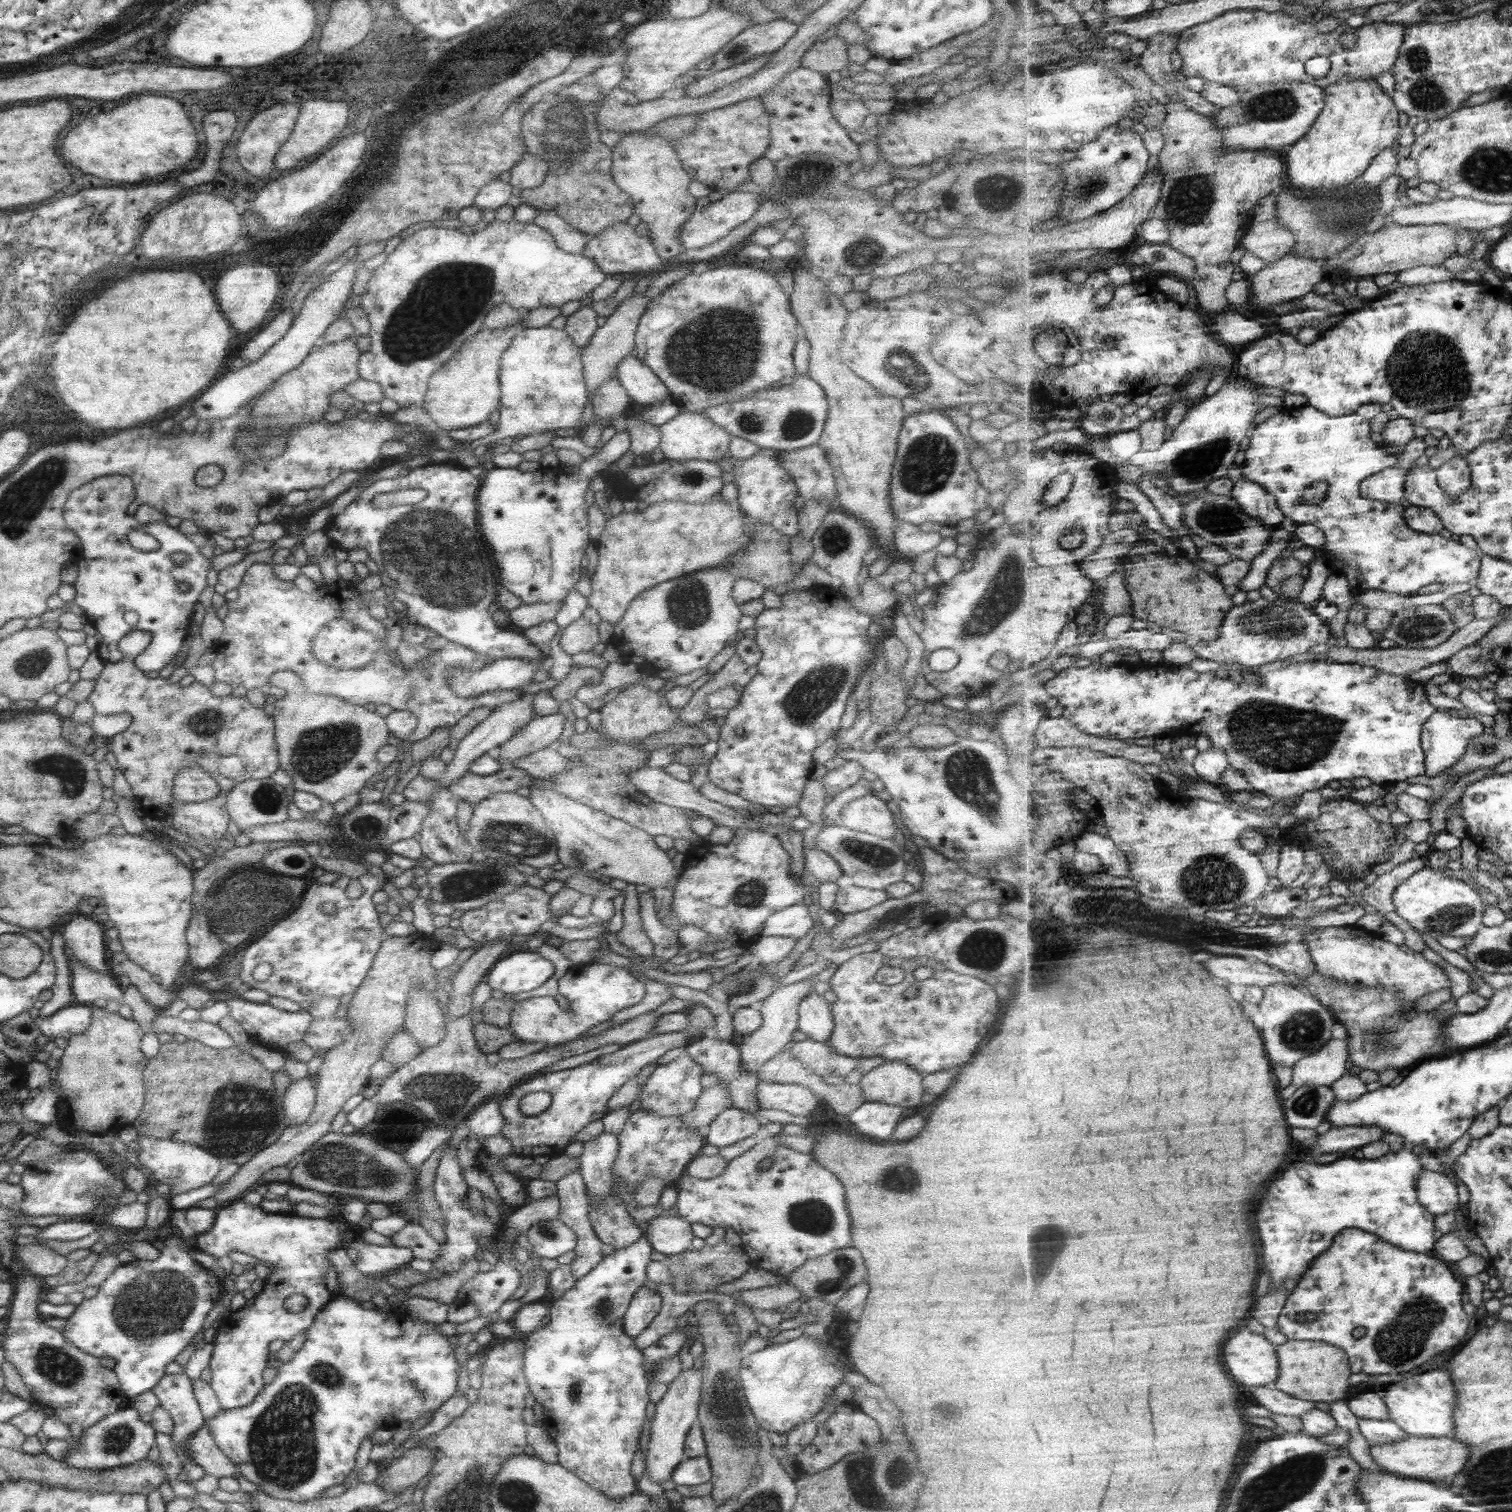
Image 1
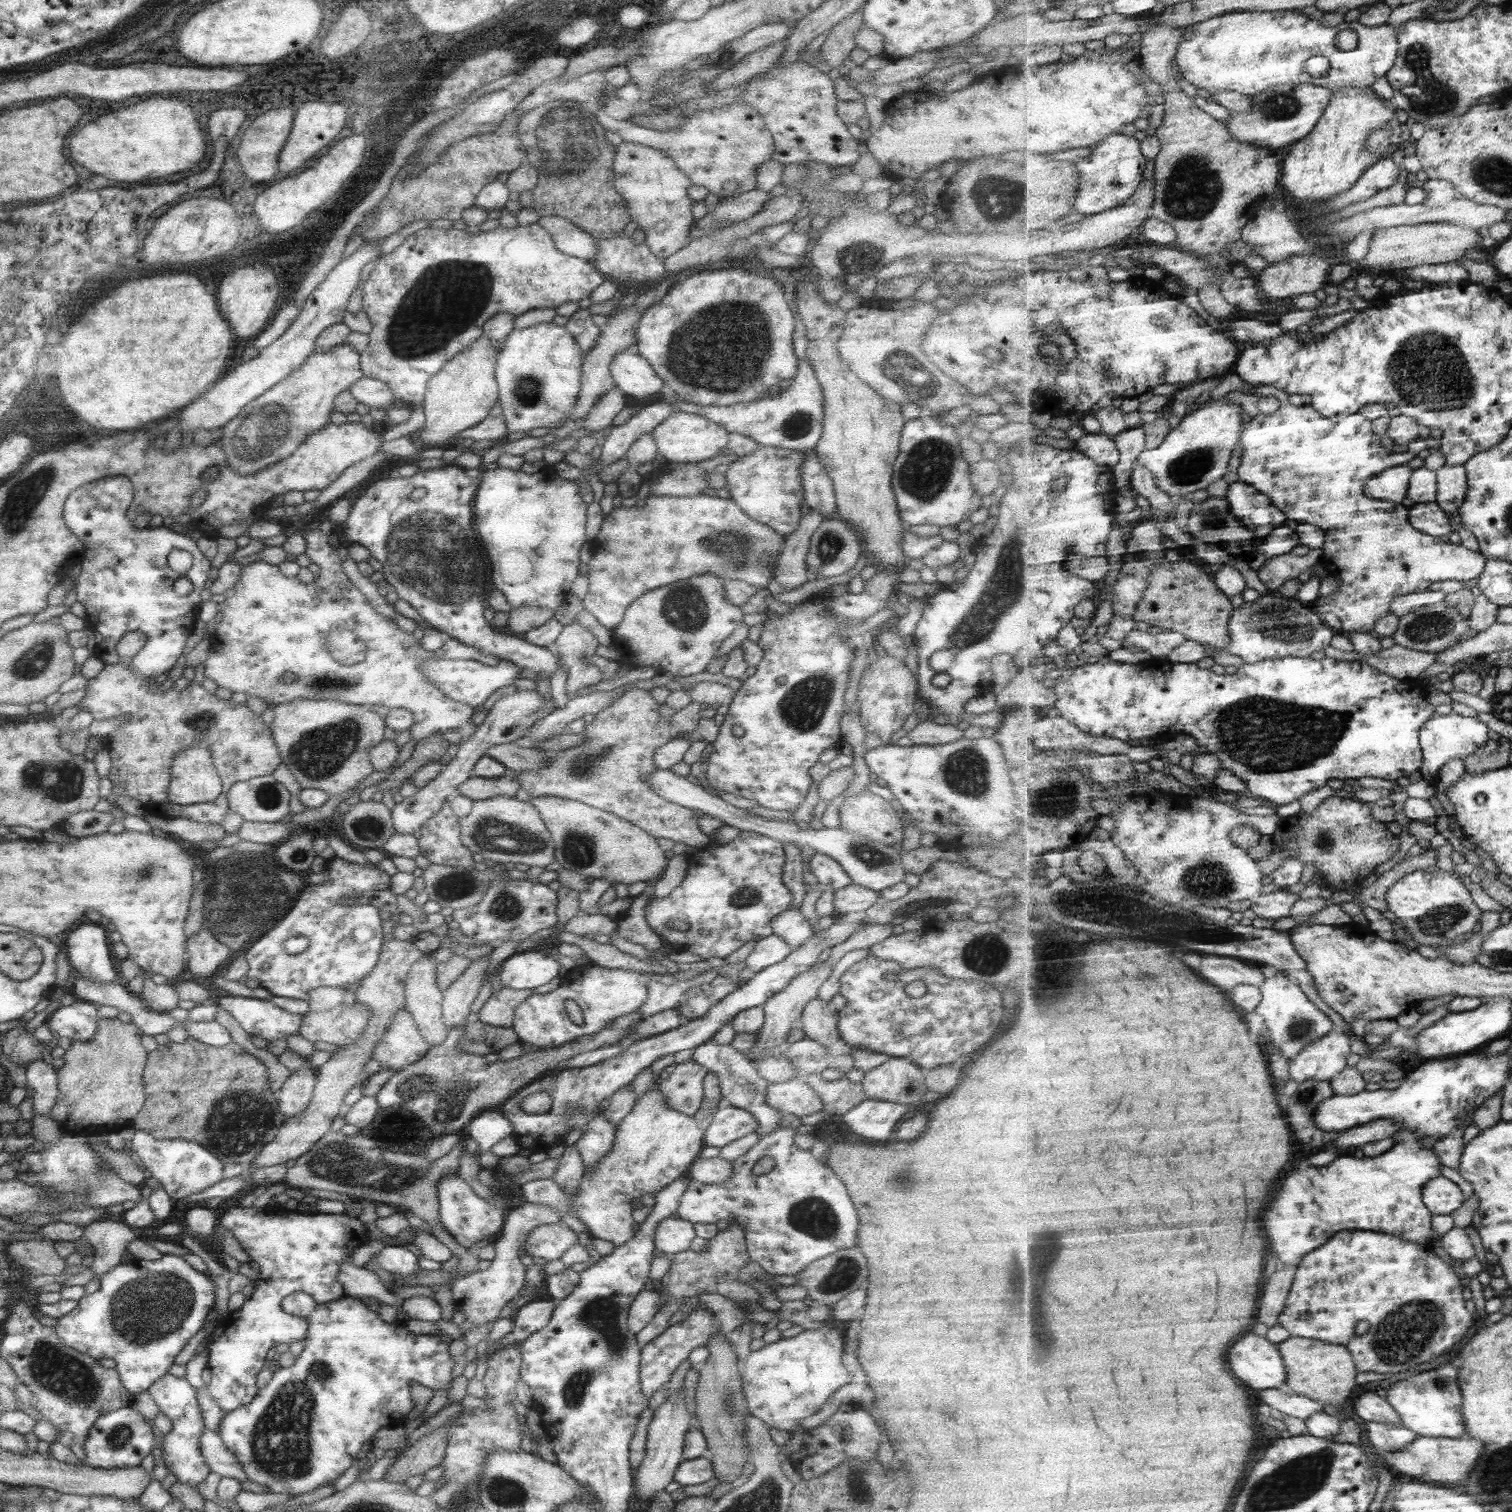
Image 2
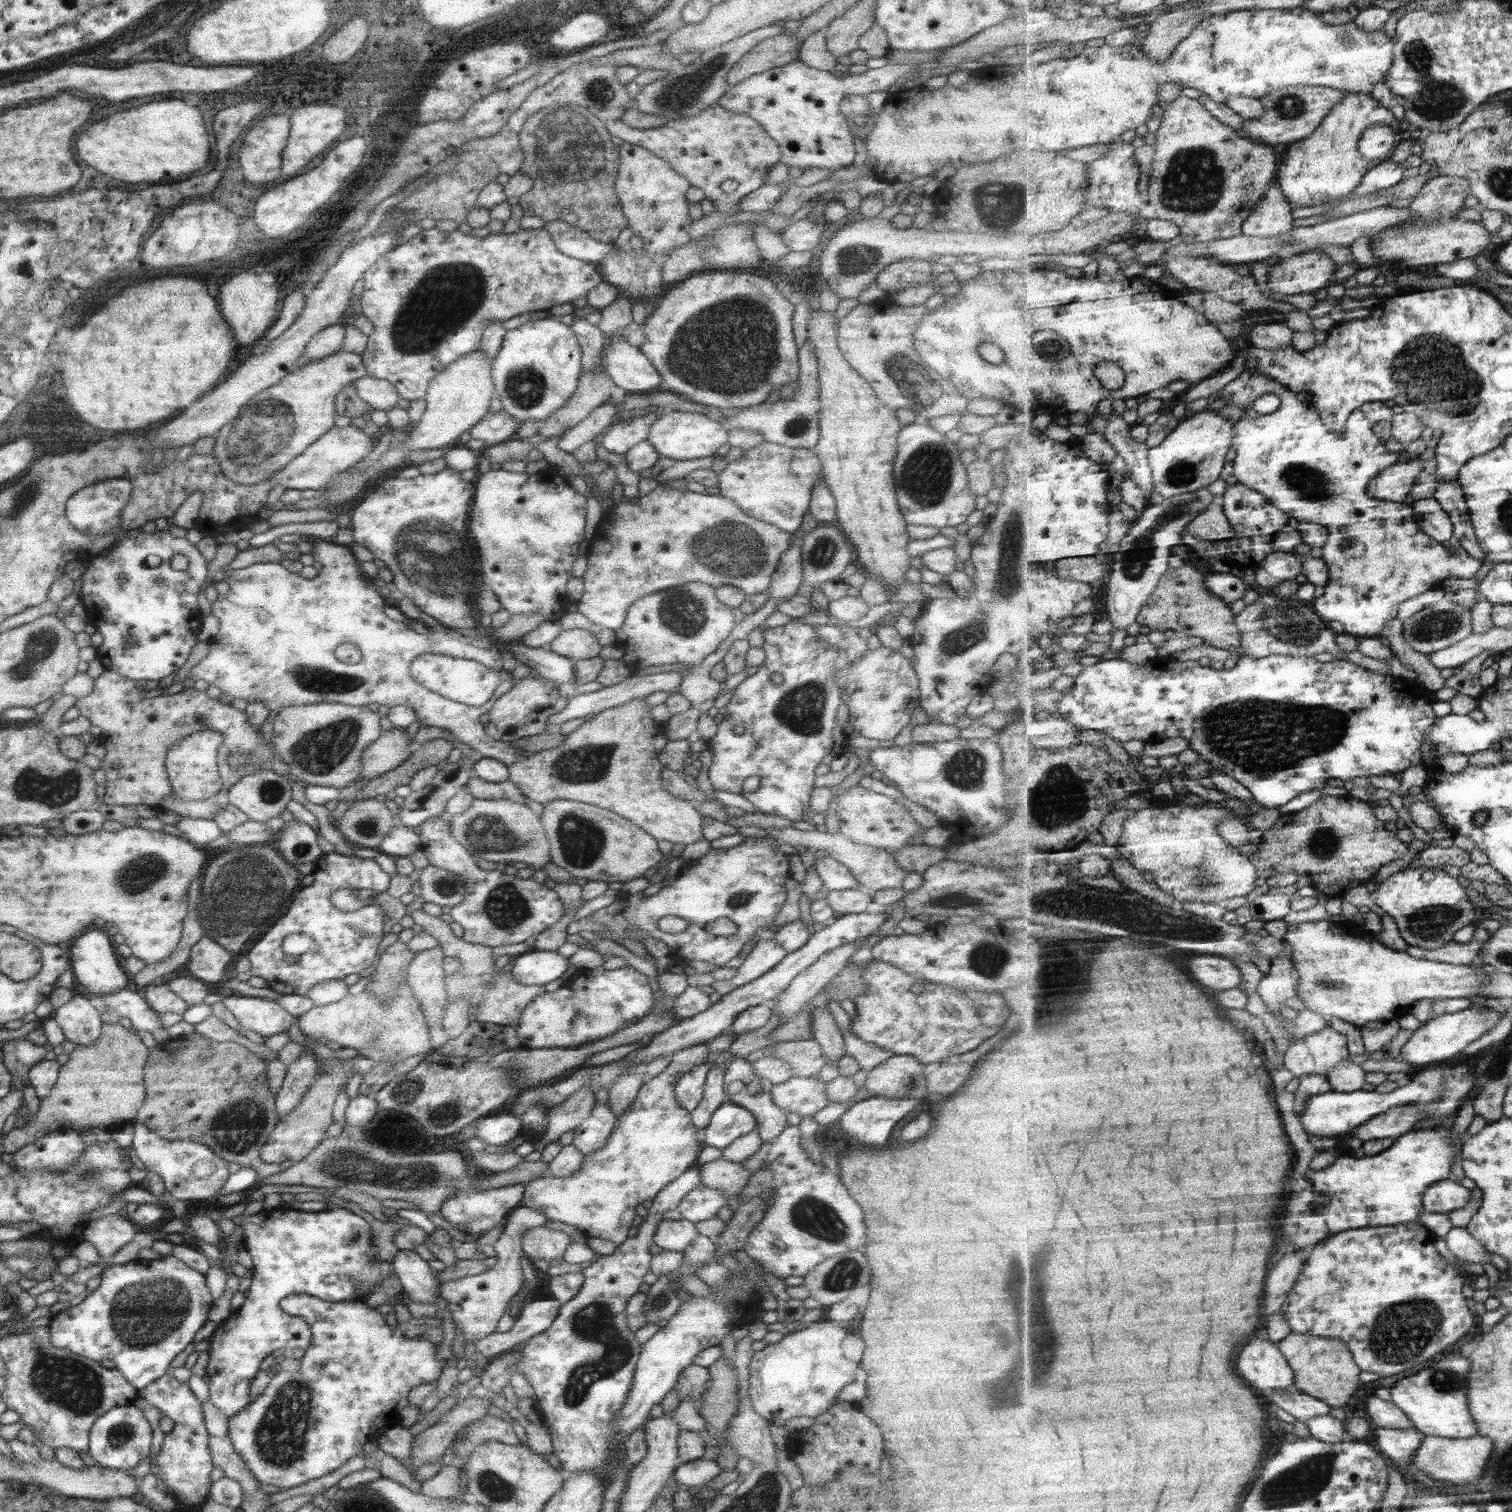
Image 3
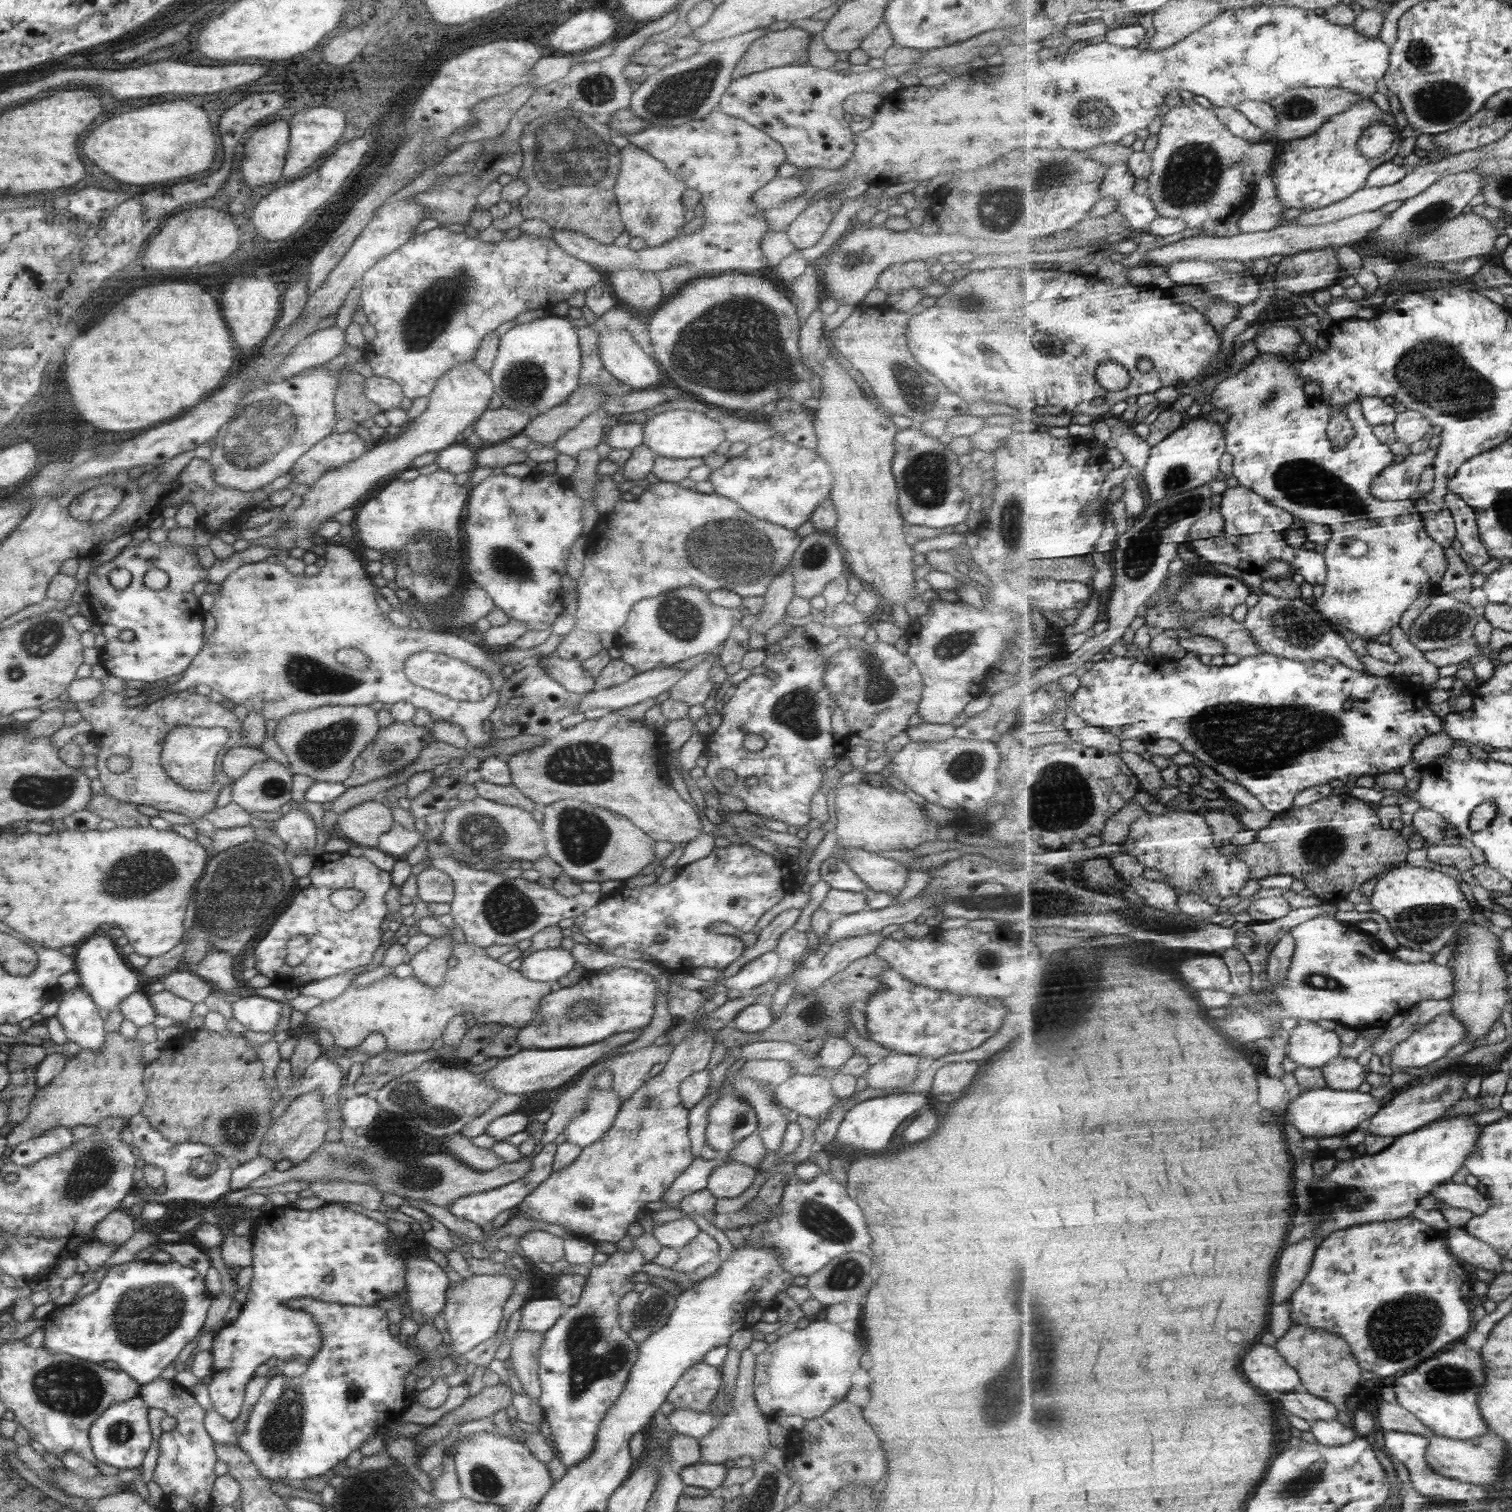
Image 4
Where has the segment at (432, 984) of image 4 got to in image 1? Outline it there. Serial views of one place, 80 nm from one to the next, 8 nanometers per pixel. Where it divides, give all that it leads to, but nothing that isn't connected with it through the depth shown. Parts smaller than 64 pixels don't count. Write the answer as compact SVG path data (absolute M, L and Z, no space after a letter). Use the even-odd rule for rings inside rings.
M415 987L408 990L402 1026L422 1046L422 1050L437 1044L444 1037L447 1020L439 1006L437 997L427 989Z

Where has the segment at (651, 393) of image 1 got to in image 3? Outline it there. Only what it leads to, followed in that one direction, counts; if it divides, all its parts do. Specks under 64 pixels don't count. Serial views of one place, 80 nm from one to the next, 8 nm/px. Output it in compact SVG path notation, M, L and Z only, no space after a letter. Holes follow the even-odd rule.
M613 339L602 356L604 373L609 380L627 394L645 395L662 388L660 374L653 368L651 361L640 351L639 347L629 345L625 339Z

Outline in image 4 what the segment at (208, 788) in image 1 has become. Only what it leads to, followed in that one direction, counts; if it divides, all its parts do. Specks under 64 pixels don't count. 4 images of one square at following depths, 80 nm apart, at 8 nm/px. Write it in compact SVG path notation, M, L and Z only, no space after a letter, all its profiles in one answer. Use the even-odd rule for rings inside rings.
M199 726L173 727L165 736L160 752L160 766L166 776L175 785L188 791L206 789L215 778L217 754L227 741L228 732L221 726L199 728Z

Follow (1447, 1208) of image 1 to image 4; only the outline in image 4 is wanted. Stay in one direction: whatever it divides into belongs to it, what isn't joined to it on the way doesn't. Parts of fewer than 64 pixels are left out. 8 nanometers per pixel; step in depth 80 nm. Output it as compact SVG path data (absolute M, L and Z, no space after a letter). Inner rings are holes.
M1449 1181L1429 1193L1429 1196L1422 1198L1419 1204L1429 1210L1436 1209L1441 1204L1448 1204L1449 1206L1471 1210L1477 1215L1487 1212L1492 1202L1488 1194L1481 1194L1475 1186Z

